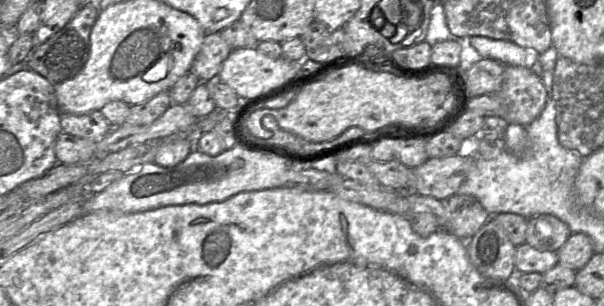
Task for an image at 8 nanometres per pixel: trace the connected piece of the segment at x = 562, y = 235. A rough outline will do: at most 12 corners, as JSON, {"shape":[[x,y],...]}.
{"shape":[[553,215],[528,219],[526,243],[557,252],[572,231]]}

